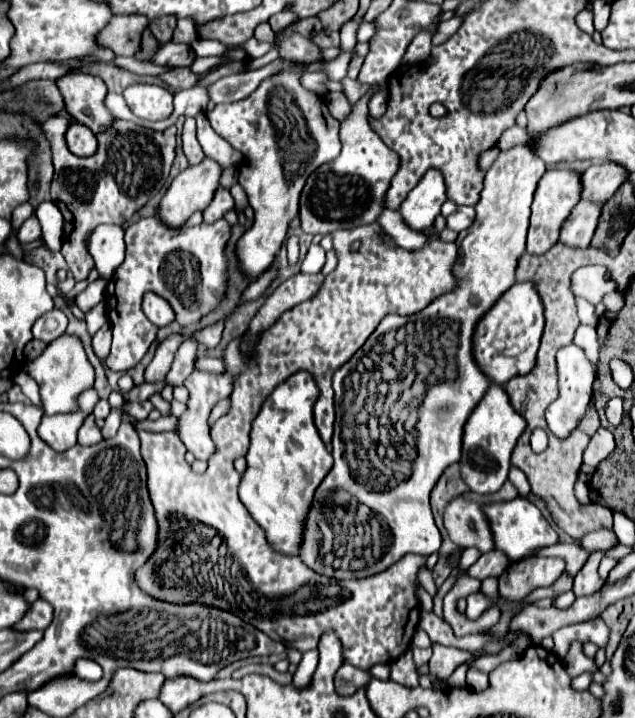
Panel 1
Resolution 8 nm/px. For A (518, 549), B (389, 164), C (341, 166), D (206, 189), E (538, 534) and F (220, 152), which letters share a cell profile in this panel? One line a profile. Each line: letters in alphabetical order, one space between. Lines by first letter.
A E
B C
D
F

